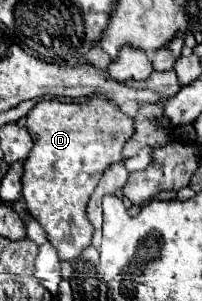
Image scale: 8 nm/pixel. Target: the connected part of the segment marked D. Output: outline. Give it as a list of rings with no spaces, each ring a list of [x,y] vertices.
[[[92,98],[86,102],[42,100],[26,114],[24,126],[34,138],[34,148],[30,156],[24,160],[24,174],[22,174],[22,194],[24,194],[26,208],[30,216],[46,230],[48,240],[58,250],[60,260],[72,260],[86,246],[90,246],[94,226],[86,218],[88,198],[94,192],[106,166],[122,158],[122,148],[134,134],[134,120],[124,112],[120,112],[110,100],[104,98]]]

